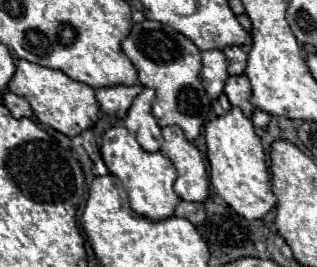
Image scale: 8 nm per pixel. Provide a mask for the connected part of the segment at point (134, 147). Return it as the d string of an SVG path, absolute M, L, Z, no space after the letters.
M113 126L103 136L101 156L109 172L121 180L133 212L151 220L163 220L173 216L177 204L181 202L181 198L173 190L177 172L163 152L145 152L133 132L129 132L125 126Z

